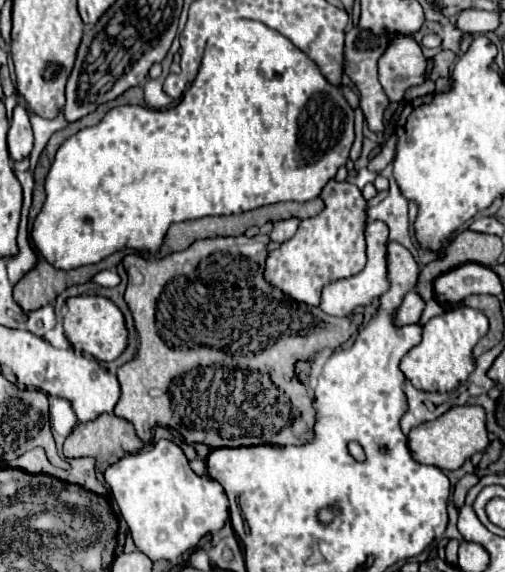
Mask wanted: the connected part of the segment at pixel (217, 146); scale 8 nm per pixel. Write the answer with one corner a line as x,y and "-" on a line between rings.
238,19
236,23
228,25
228,29
224,29
218,37
212,37
208,41
200,71
196,79
192,81
190,89
182,95
182,101
174,109
170,107
164,111
162,109
156,111
156,109
146,109
140,105
114,107
104,115
104,119
98,125
78,131
76,135
68,137
60,145
45,180
46,203
32,225
32,241
38,253
46,257
46,261
50,261
56,269
76,269
80,265
92,265
122,249
144,249
144,251
154,253
154,249
162,245
162,237
166,235
166,229
174,221
200,219
208,215
238,215
238,213
266,207
272,203
316,199
322,193
322,187
330,179
334,179
336,171
348,161
352,143
354,143
354,111
344,99
342,91
330,85
320,75
318,67
306,57
306,53
300,51
284,35
266,27
260,21

